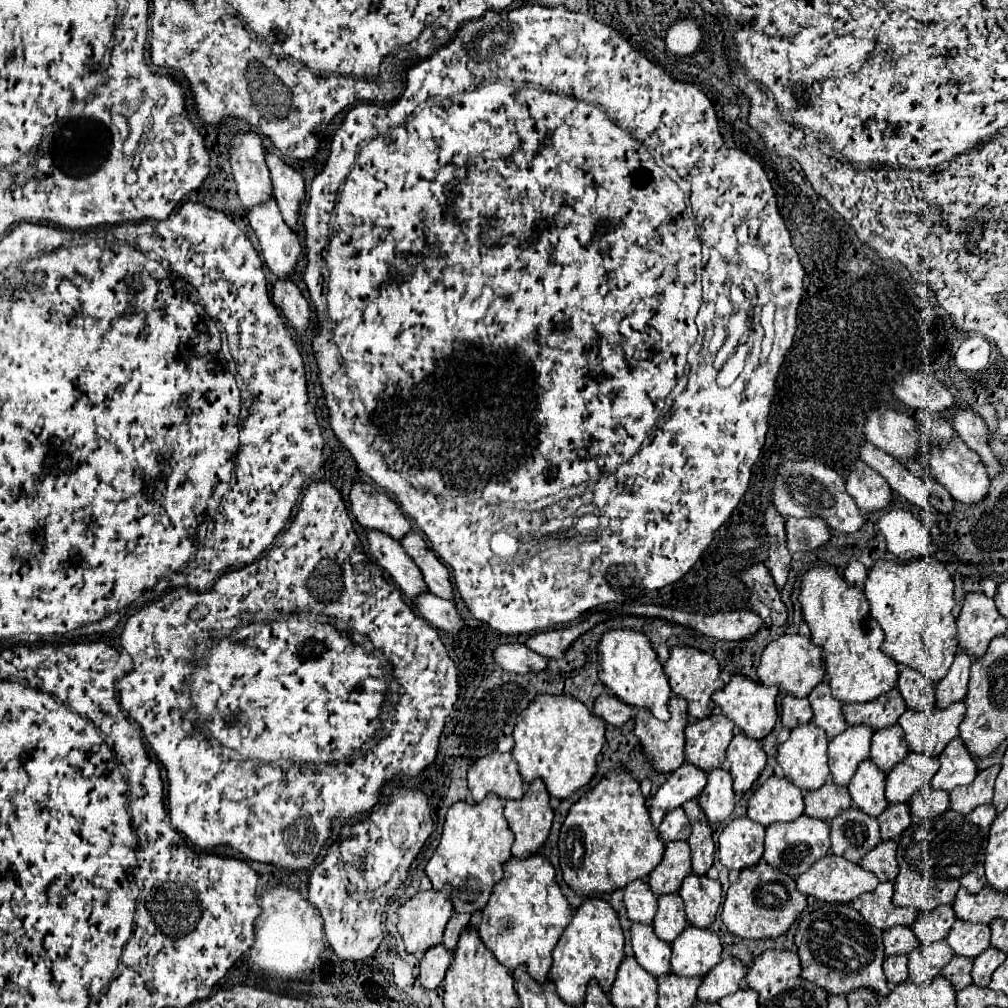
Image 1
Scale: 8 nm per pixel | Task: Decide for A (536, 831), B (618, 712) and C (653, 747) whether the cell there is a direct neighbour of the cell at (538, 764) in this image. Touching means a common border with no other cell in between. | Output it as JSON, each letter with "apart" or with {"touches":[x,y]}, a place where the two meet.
{"A":{"touches":[543,782]},"B":{"touches":[599,716]},"C":"apart"}

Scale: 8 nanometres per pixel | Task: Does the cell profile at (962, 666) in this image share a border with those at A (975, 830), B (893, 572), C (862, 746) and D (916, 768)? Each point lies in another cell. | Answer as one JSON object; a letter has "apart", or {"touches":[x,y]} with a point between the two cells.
{"A":"apart","B":{"touches":[949,667]},"C":"apart","D":"apart"}

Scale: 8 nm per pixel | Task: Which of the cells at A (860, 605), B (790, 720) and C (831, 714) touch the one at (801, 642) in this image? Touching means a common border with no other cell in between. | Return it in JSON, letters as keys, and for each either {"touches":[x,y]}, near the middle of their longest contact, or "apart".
{"A":{"touches":[821,653]},"B":{"touches":[795,695]},"C":{"touches":[816,686]}}

